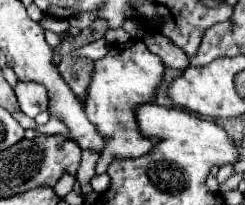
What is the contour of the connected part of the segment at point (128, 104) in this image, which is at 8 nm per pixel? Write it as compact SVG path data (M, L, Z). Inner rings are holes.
M130 39L126 45L114 45L104 59L96 61L94 75L88 87L88 97L84 101L88 119L98 127L98 131L106 139L104 153L100 155L96 165L96 174L106 173L110 161L116 157L132 159L132 157L146 155L152 149L154 141L138 133L138 125L134 121L134 107L152 101L154 89L162 79L162 75L164 75L164 65L160 57L150 53L140 39Z

